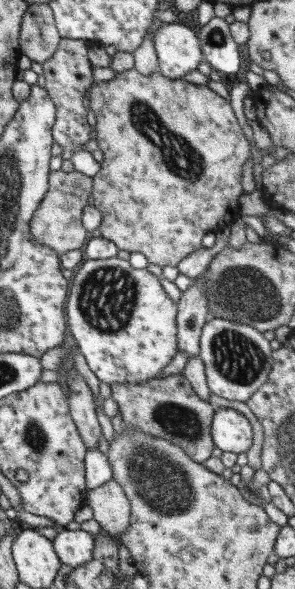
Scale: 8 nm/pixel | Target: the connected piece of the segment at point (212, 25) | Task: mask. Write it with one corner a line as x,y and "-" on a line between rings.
214,16
206,25
196,29
203,59
221,75
236,73
240,69
238,43
232,37
224,18

